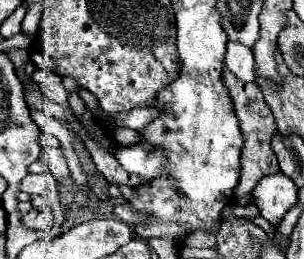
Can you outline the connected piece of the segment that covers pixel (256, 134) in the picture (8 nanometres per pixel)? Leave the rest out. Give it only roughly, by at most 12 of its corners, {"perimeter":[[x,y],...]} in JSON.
{"perimeter":[[227,68],[243,140],[234,204],[253,203],[263,174],[279,172],[271,110],[255,82],[239,82]]}

